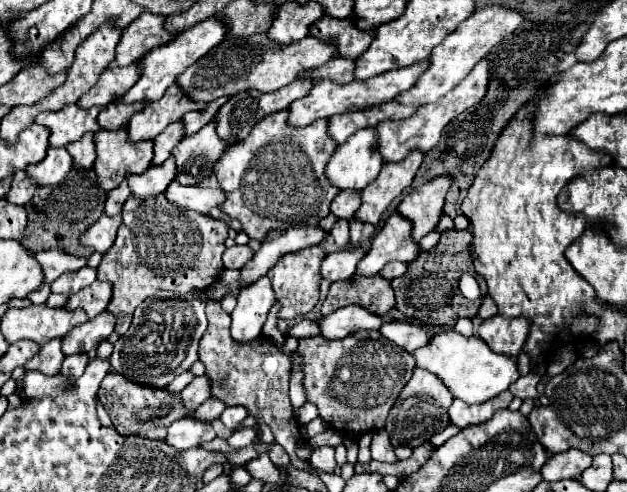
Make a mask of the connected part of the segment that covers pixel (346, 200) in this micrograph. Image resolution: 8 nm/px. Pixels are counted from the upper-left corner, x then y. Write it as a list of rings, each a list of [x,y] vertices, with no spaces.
[[[341,191],[331,203],[331,213],[337,219],[351,219],[353,213],[359,209],[359,205],[361,205],[359,191],[355,191],[355,199],[353,199],[353,191]]]

